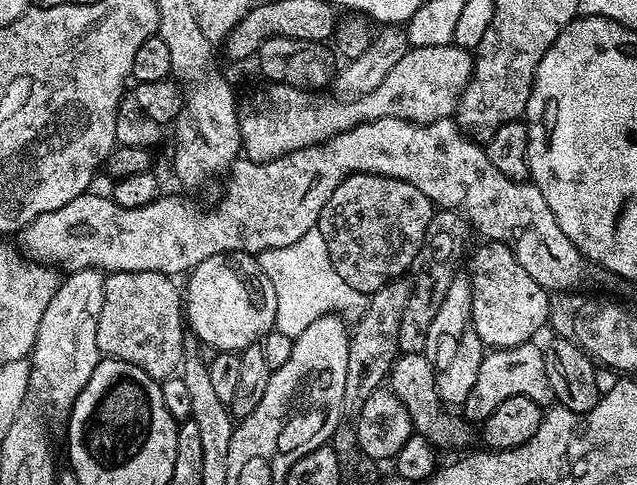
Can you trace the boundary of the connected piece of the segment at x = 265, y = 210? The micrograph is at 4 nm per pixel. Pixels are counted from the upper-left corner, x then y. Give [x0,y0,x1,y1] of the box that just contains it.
[16,118,620,294]

